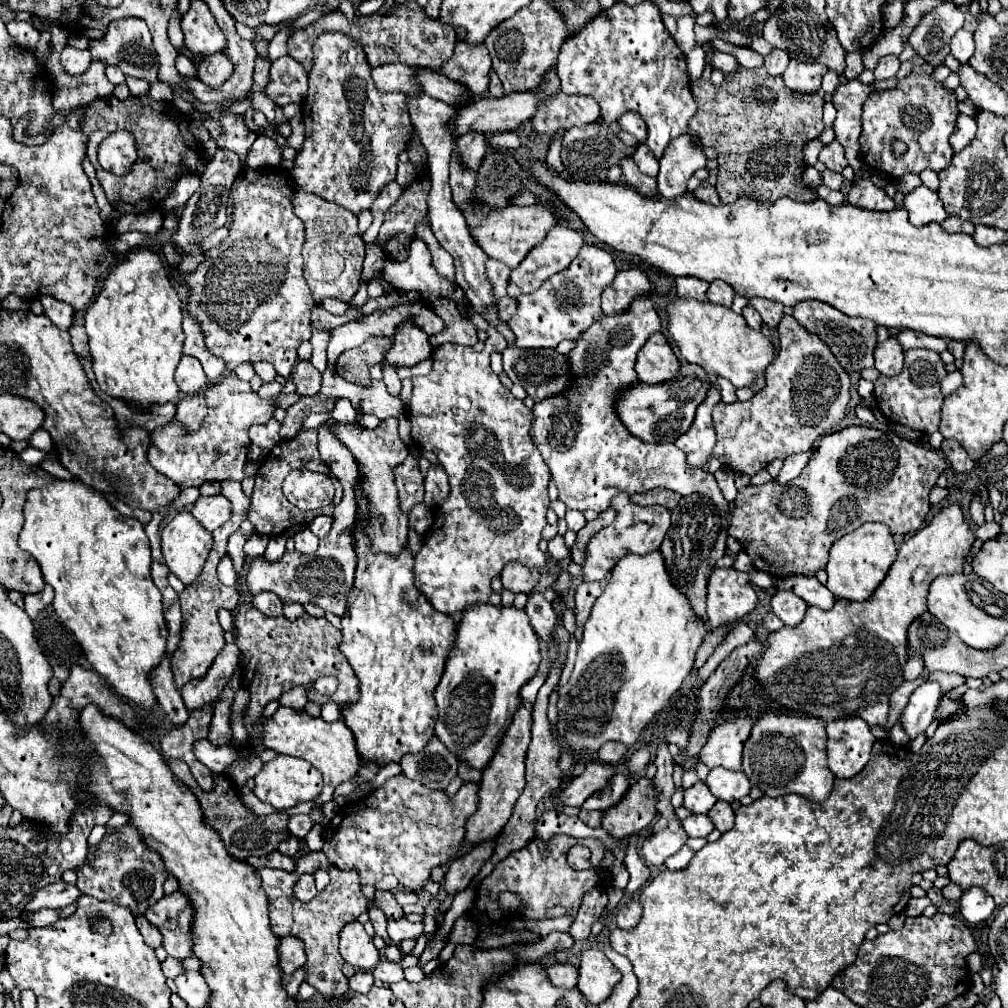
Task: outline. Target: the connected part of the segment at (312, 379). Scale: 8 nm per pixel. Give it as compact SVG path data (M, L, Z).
M298 362L292 370L290 380L296 384L296 392L298 394L306 394L306 396L314 396L320 392L322 384L322 374L310 364L310 362Z

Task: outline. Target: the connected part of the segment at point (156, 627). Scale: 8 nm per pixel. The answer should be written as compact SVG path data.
M58 480L46 488L30 490L24 506L26 522L20 530L18 544L28 550L40 564L44 582L54 588L54 610L64 626L76 636L86 660L92 668L106 678L114 690L138 704L142 710L154 710L158 706L152 694L152 670L166 654L168 628L164 626L162 594L150 578L150 542L144 534L144 526L136 518L126 518L114 510L106 498L90 490L82 482Z

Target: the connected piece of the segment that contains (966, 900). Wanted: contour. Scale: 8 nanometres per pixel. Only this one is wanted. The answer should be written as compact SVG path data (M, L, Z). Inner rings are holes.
M970 888L960 898L960 916L970 924L988 920L994 908L996 908L994 898L986 890L980 890L980 888Z

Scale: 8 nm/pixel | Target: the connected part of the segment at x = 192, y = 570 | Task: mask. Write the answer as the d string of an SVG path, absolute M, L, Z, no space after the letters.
M188 510L178 512L162 528L162 554L166 566L184 584L192 584L196 576L200 576L210 548L212 532L204 530Z

